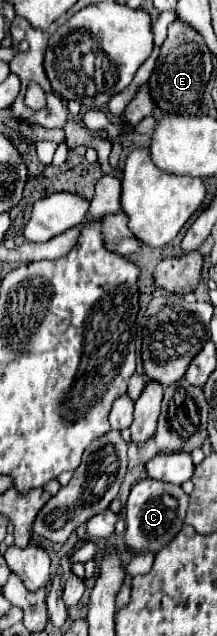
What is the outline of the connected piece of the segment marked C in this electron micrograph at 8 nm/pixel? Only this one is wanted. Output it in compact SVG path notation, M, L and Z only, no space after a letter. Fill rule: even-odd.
M142 479L138 481L128 497L128 551L160 551L166 547L182 529L186 509L188 509L188 495L182 491L180 485Z

